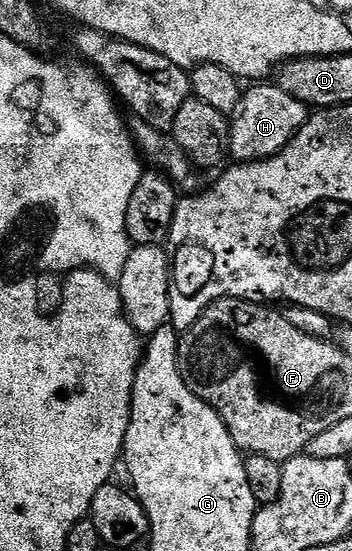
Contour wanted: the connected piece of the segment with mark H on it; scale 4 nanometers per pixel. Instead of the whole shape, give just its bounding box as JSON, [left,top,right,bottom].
[228,82,310,162]

